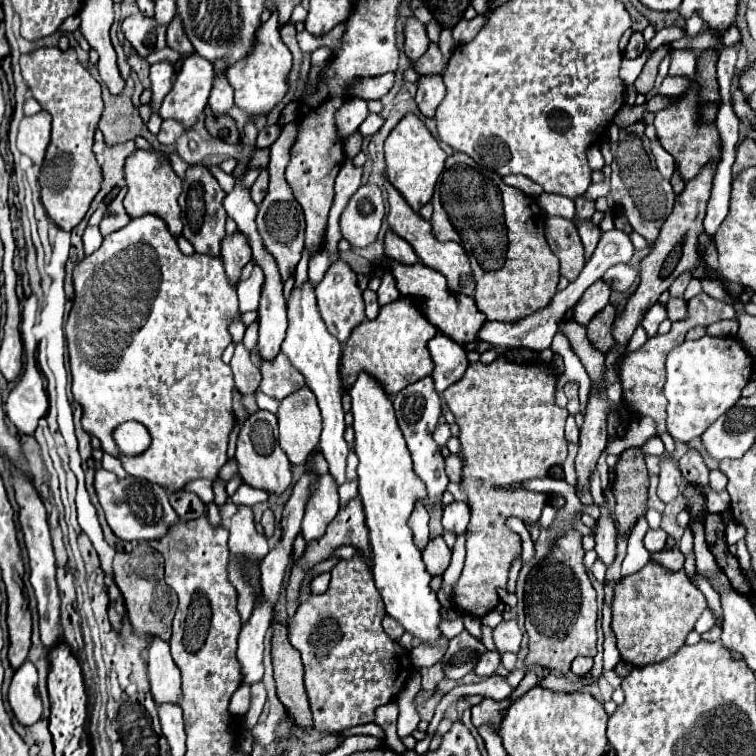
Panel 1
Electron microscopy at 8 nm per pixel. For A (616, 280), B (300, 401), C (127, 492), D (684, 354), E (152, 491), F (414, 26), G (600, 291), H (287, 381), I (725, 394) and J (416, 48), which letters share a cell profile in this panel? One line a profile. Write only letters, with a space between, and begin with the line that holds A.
A
B
C E
D I
F J
G
H

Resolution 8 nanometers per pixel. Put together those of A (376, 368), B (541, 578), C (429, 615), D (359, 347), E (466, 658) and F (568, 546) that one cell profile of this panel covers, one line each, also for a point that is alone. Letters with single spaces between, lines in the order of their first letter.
A D
B F
C
E

